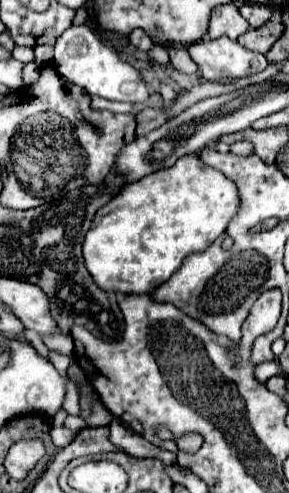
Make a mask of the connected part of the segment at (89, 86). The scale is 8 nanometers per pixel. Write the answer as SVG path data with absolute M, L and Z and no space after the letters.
M70 26L58 40L56 40L56 56L54 66L56 70L72 84L84 88L92 96L118 100L118 102L144 102L148 98L148 90L142 82L142 76L126 62L118 58L118 54L100 42L98 34L88 26Z

